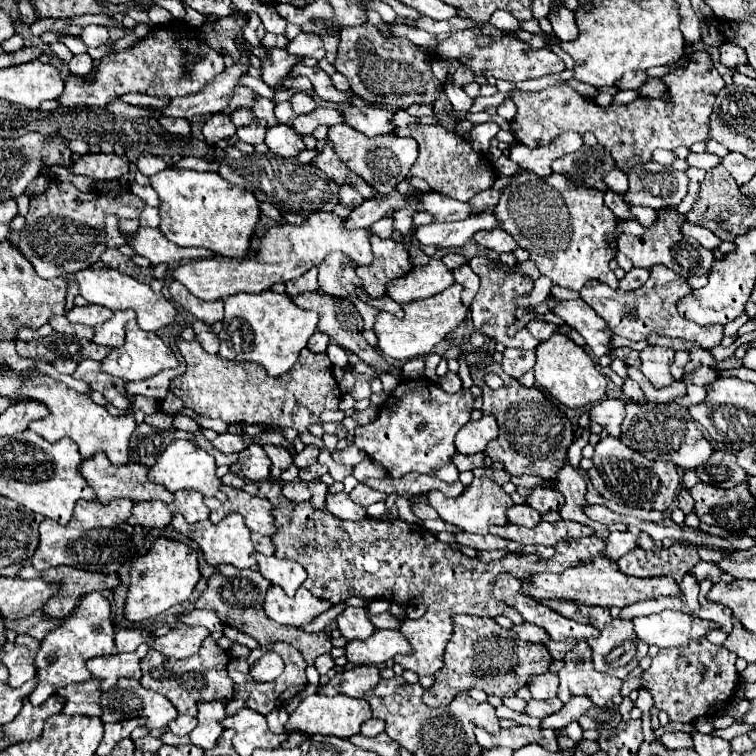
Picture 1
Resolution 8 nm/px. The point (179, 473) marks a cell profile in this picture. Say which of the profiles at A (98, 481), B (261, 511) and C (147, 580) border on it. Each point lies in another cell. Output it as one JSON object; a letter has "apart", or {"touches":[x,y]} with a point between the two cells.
{"A":{"touches":[158,483]},"B":{"touches":[223,492]},"C":"apart"}

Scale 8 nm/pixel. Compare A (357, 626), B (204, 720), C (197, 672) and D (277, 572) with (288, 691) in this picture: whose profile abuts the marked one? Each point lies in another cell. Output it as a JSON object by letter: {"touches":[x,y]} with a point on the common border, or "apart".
{"A":"apart","B":{"touches":[224,709]},"C":{"touches":[230,680]},"D":"apart"}

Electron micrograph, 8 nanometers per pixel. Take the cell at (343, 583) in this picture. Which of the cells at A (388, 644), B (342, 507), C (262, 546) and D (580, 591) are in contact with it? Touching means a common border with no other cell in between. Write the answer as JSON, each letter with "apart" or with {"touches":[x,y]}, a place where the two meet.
{"A":{"touches":[408,644]},"B":{"touches":[343,519]},"C":{"touches":[272,544]},"D":{"touches":[564,569]}}

